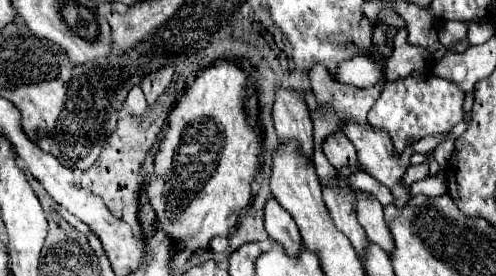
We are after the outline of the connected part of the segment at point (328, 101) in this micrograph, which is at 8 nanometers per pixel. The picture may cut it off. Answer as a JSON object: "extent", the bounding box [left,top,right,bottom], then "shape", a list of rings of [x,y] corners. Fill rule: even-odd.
{"extent":[311,67,383,129],"shape":[[[313,67],[311,73],[311,85],[315,89],[315,99],[321,107],[333,107],[333,113],[339,119],[339,129],[343,129],[345,121],[343,117],[351,117],[357,121],[357,125],[365,127],[365,117],[369,109],[373,107],[377,95],[383,91],[383,83],[377,83],[369,89],[355,89],[351,85],[339,85],[329,79],[325,73],[325,67]]]}

